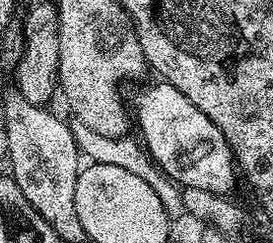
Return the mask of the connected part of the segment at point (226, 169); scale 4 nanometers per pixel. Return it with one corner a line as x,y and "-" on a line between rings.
160,80
158,84
137,94
135,109
133,105
134,120
139,120
138,136
150,157
183,189
201,187
201,191
216,195
230,194
230,189
235,185
235,173
237,177
231,144
211,122
209,115
193,107
193,103
189,103
189,99
185,99
177,87
165,80

